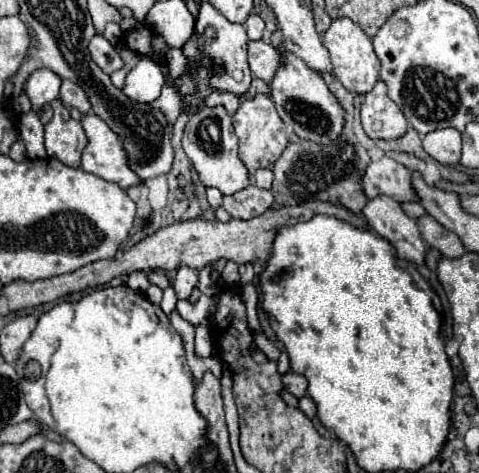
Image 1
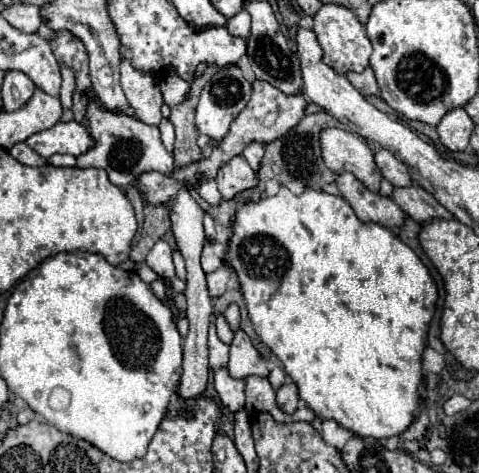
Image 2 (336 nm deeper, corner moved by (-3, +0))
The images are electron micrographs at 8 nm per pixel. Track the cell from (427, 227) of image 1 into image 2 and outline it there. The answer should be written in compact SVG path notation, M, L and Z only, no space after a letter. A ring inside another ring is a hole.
M419 185L395 187L391 197L405 211L405 215L413 217L417 223L425 223L431 219L453 219L453 215Z

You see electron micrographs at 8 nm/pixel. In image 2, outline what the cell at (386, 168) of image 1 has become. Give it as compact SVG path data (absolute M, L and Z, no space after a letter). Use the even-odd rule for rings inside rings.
M325 127L319 131L319 145L323 161L333 173L349 171L371 191L379 189L383 175L373 163L373 149L359 135L341 127Z

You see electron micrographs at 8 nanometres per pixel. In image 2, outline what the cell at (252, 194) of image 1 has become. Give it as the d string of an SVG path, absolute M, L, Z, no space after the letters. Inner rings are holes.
M237 155L237 157L233 157L231 161L227 161L225 165L219 167L217 185L219 185L223 199L231 199L235 193L249 189L249 187L255 187L257 175L249 167L249 163L245 163L245 157Z

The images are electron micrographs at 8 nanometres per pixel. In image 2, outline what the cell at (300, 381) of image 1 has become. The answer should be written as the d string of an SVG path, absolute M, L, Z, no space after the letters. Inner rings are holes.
M285 383L277 389L277 405L285 413L293 413L297 409L297 403L299 403L299 393L295 383Z

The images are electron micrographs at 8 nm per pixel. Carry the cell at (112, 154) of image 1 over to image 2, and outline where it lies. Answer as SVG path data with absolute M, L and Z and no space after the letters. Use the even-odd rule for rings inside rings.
M59 121L51 129L45 129L41 133L27 137L25 143L35 153L49 159L55 153L69 153L69 155L79 157L93 145L93 139L85 125L81 125L77 121L69 121L69 123Z

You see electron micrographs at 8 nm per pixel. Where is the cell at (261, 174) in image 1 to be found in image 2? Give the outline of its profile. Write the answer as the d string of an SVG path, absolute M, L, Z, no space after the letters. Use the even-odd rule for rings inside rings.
M251 141L247 143L247 147L243 149L243 157L247 159L247 163L253 167L253 171L259 169L259 163L263 159L263 145L257 143L257 141Z

